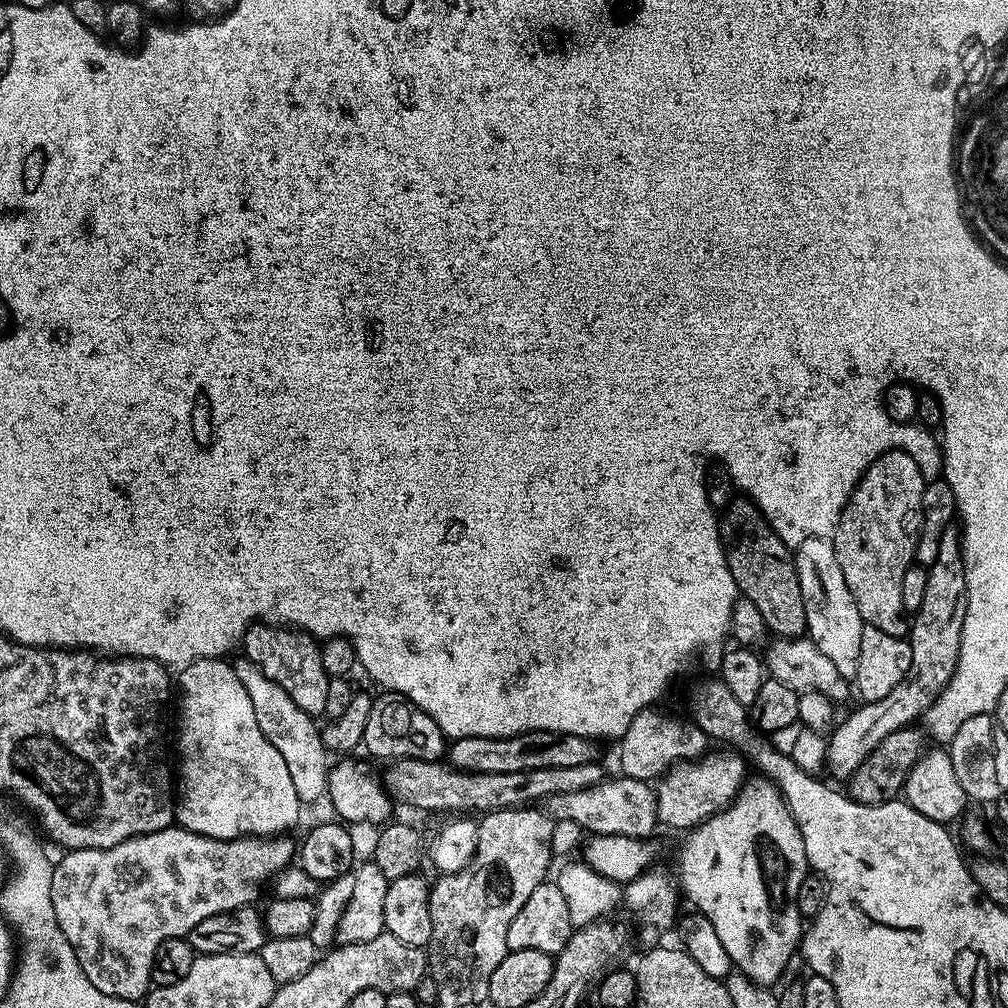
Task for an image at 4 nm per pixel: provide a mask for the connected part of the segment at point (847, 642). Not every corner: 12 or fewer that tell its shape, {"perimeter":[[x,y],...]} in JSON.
{"perimeter":[[831,539],[794,552],[807,635],[852,678],[866,627]]}

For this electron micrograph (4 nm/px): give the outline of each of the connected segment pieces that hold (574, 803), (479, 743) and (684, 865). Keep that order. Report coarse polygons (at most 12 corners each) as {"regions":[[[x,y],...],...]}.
{"regions":[[[623,774],[546,800],[592,836],[651,837],[656,793]],[[554,730],[458,738],[446,760],[463,772],[512,774],[586,766],[601,745]],[[771,779],[685,835],[675,875],[735,971],[772,986],[810,869]]]}

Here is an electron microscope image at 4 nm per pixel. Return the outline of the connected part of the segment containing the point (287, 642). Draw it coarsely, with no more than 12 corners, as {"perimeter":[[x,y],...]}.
{"perimeter":[[257,622],[242,652],[313,718],[330,677],[316,637]]}

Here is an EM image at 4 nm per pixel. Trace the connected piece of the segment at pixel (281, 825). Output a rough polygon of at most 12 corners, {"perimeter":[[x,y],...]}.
{"perimeter":[[227,659],[180,676],[177,825],[279,836],[289,767]]}

